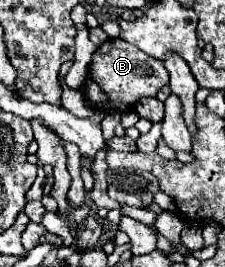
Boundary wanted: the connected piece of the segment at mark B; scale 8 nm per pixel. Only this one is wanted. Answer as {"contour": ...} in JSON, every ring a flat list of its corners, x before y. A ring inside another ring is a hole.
{"contour":[[107,39,101,47,93,53,89,63,87,79,83,83,83,97,89,107,97,111,131,111,135,109,141,97,155,97,157,91,169,83,169,73,165,71,163,61,145,55,141,49,125,43,123,39]]}

